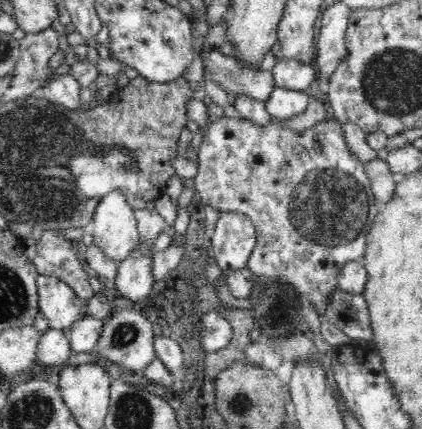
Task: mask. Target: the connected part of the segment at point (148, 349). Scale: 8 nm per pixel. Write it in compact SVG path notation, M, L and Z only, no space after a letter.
M115 306L111 317L103 323L103 331L97 341L97 347L93 349L93 354L105 357L131 371L144 370L153 359L157 358L153 323L147 321L137 311L128 311L125 307Z

